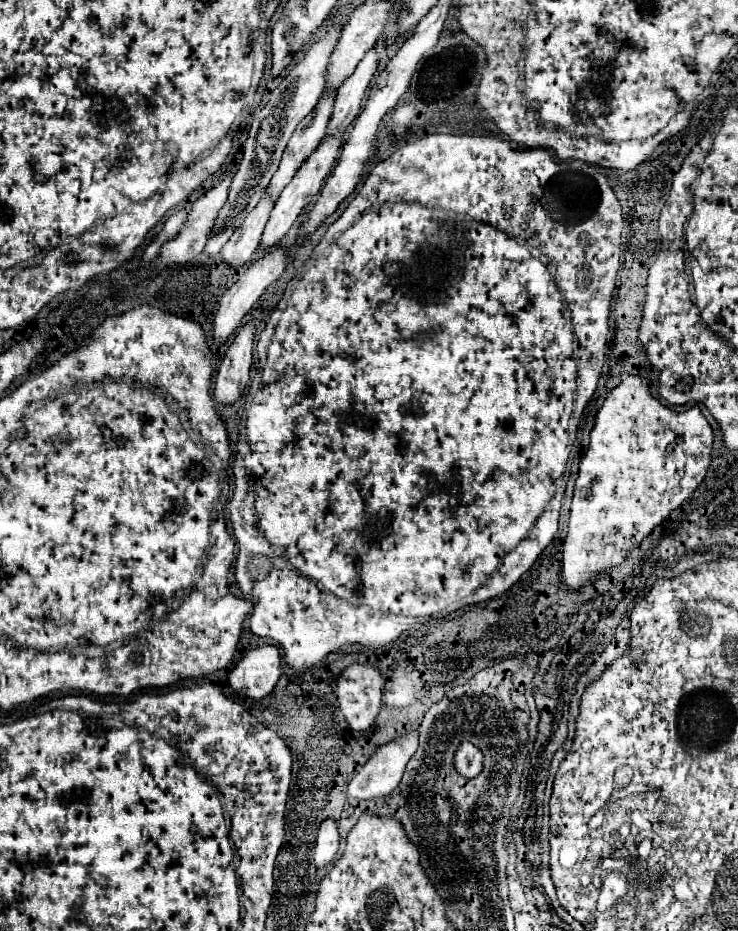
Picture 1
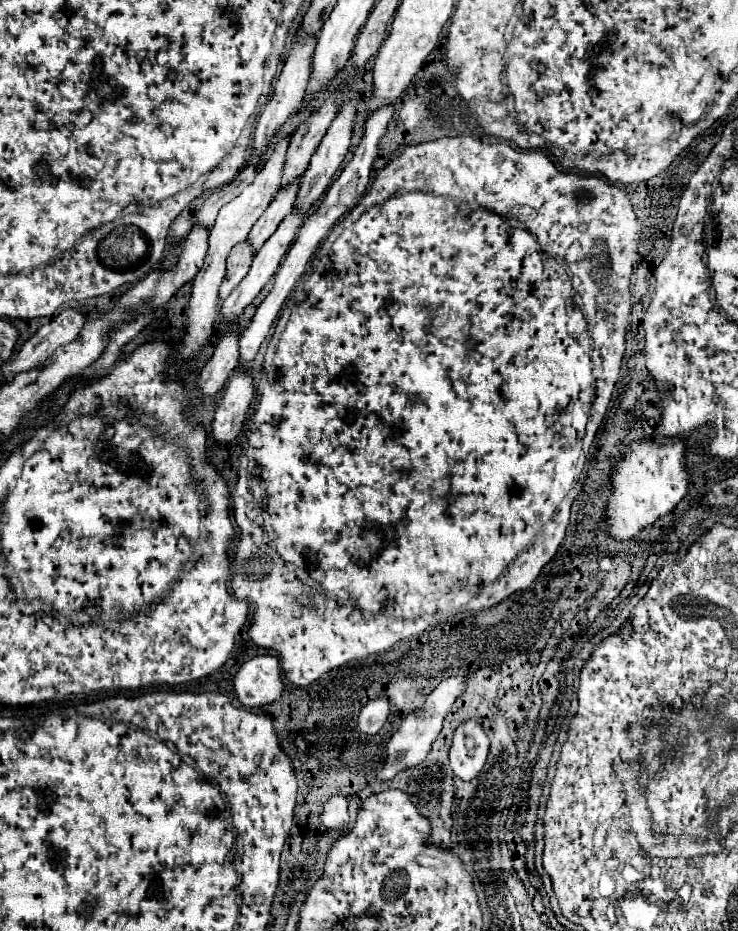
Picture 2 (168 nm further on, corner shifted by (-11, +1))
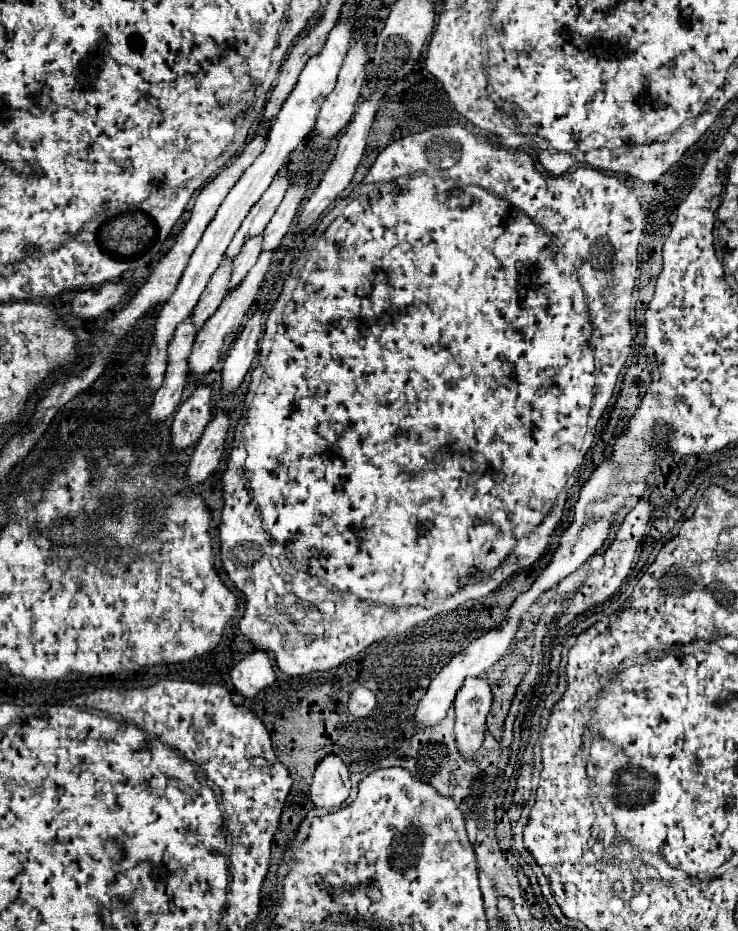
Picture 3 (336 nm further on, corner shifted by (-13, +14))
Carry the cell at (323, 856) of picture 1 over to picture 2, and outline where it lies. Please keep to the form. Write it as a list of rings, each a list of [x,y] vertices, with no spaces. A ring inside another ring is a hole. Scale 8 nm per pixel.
[[[333,796],[325,806],[321,820],[327,830],[343,830],[347,828],[349,814],[347,814],[347,798],[343,796]]]

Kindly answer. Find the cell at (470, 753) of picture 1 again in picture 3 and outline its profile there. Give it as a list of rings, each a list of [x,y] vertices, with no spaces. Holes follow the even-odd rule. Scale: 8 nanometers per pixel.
[[[467,677],[455,697],[455,735],[461,757],[471,759],[475,751],[483,745],[485,737],[485,717],[491,709],[493,693],[485,679]]]

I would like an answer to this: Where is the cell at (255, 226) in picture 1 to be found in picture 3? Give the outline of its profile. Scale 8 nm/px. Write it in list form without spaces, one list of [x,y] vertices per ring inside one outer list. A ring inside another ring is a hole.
[[[227,259],[219,265],[219,269],[213,273],[207,289],[203,291],[203,297],[201,297],[199,303],[195,305],[191,319],[193,319],[193,325],[195,325],[197,331],[203,327],[203,323],[205,323],[205,321],[217,311],[217,307],[221,305],[221,301],[223,301],[223,297],[225,297],[225,291],[227,291],[227,281],[229,281],[229,277],[231,277],[231,265],[233,265],[233,263],[227,261]]]

